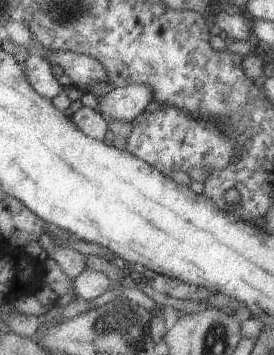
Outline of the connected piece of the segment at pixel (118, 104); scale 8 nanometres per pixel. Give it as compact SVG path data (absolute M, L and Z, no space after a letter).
M127 85L115 89L99 99L99 113L107 121L127 121L131 123L139 117L145 107L153 101L153 89L147 85Z

